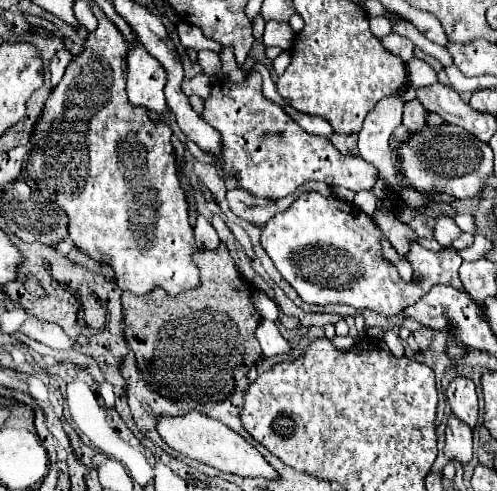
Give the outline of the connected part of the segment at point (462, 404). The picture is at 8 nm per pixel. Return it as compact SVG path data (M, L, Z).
M457 377L447 387L446 396L454 415L473 428L477 424L479 414L478 396L473 380Z

